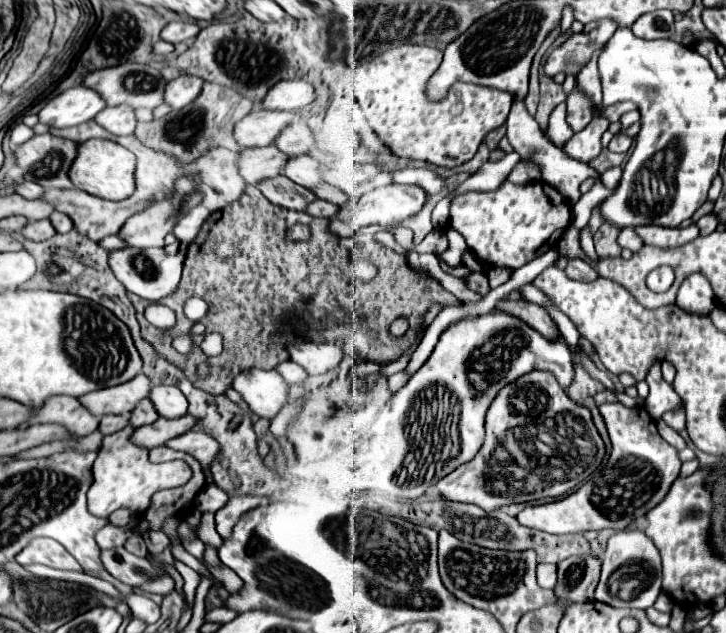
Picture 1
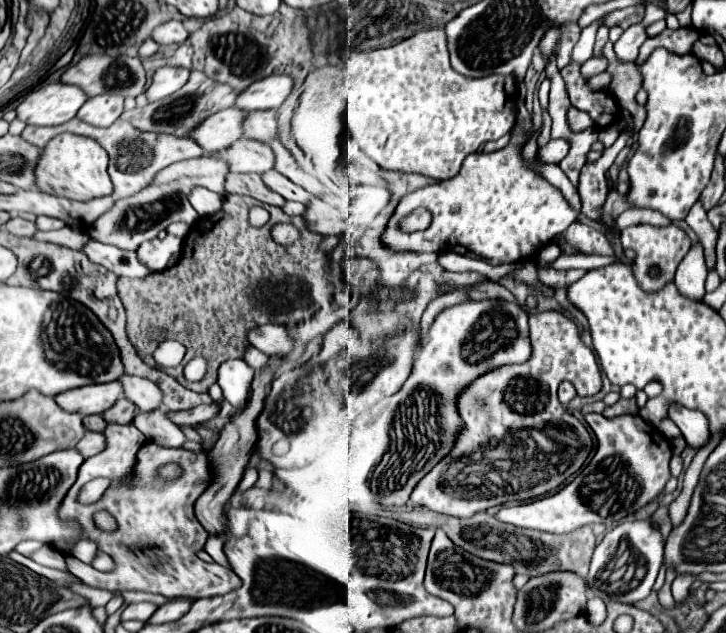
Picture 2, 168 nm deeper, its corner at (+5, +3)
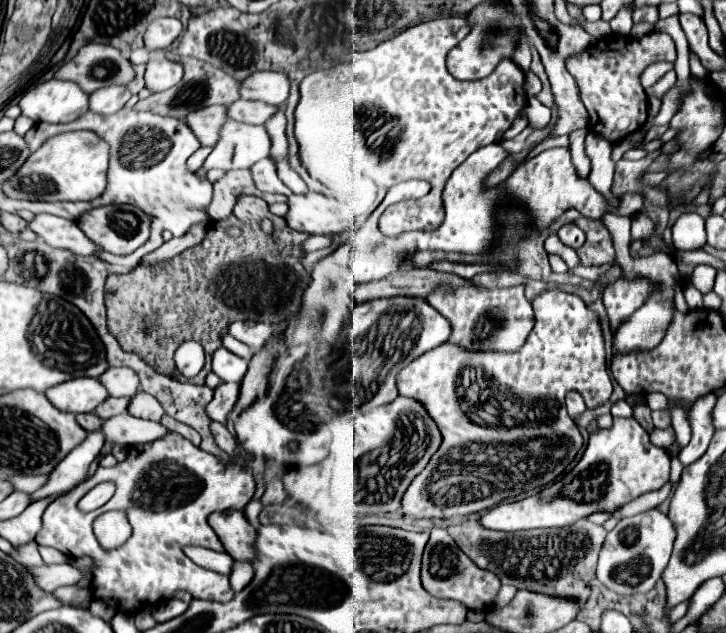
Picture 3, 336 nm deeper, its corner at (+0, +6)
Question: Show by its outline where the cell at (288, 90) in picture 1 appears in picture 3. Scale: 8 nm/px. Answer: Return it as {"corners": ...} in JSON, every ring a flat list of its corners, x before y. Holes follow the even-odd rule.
{"corners":[[253,72,239,86,241,98,281,106,289,96,289,78,283,72]]}

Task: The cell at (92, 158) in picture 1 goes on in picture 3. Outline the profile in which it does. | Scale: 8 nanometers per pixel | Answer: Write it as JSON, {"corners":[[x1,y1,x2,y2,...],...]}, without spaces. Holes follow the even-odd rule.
{"corners":[[65,132,49,138,39,150,35,150,23,168,1,184,3,194,17,200,93,200,105,192,107,186,107,162,109,146,95,132]]}

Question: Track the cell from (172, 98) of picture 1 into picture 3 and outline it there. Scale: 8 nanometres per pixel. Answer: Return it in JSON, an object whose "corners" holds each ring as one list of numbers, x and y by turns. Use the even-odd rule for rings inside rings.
{"corners":[[149,60,145,68,145,86,151,92,163,92,175,86,183,76,183,66,173,60]]}

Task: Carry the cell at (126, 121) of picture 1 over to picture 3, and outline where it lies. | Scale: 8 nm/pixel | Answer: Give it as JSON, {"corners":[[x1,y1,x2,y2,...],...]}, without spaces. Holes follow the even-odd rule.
{"corners":[[105,86,91,94,89,110,99,114,115,114,127,104,129,98,131,92,127,90,127,86]]}

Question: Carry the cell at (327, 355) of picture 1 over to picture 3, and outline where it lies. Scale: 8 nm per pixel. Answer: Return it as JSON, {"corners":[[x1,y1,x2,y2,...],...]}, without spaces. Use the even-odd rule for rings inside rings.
{"corners":[[245,320,245,322,233,322,227,328,227,334,231,334,233,338,237,338,239,342,247,344,253,352,259,352,271,338,273,328,269,324,263,322,253,322,253,320]]}

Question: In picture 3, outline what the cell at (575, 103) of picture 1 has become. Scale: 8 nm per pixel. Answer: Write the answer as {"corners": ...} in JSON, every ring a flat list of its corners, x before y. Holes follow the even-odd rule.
{"corners":[[655,62,649,68,645,68,643,76,641,76,641,84,645,88,651,88,663,74,667,74,669,70,673,70,673,62]]}

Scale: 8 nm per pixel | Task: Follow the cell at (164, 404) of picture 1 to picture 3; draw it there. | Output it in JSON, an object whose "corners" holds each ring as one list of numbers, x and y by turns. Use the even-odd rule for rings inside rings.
{"corners":[[107,368,99,382,105,386,109,396,127,396,131,398,135,392,139,392,139,380,131,368]]}

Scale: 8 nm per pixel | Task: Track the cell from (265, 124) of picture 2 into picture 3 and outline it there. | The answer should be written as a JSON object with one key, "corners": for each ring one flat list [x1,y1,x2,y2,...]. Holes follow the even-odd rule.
{"corners":[[235,100,229,108,227,108,227,116,237,120,237,122,245,122,245,124,265,124,273,114,277,112,275,106,263,104,263,102,251,102,251,100]]}

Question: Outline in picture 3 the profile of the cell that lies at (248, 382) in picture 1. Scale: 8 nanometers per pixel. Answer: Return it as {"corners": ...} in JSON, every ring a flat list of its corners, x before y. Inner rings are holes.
{"corners":[[219,348,213,354,213,372,223,380,223,382,241,382,245,372,247,372,247,360,235,356,233,352]]}

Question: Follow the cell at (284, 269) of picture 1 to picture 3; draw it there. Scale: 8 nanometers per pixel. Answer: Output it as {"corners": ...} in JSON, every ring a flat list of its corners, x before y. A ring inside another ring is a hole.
{"corners":[[241,196,231,218,213,222,201,244,187,248,167,262,141,262,127,274,107,276,105,306,109,334,117,338,125,352,141,356,153,370,179,382,187,382,187,378,179,376,173,352,183,340,199,342,205,348,207,362,199,376,189,378,189,382,205,384,203,376,211,372,211,356,221,346,227,324,247,318,281,324,299,310,303,292,309,284,309,272,301,264,301,242,305,238,305,234,287,228,283,218,273,216,265,200],[263,218,269,218,275,226,271,236,263,234,259,228],[229,224,239,226,243,234,235,240,229,238,225,234]]}

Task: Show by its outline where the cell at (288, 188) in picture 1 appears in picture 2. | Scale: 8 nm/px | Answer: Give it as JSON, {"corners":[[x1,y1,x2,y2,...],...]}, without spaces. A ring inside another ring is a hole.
{"corners":[[230,173,226,177,226,195,230,195,230,193,248,195,262,203,278,205,278,207,282,207,286,203,286,199,282,195,278,195,276,191,272,191,270,187,264,185,264,181,258,173]]}

